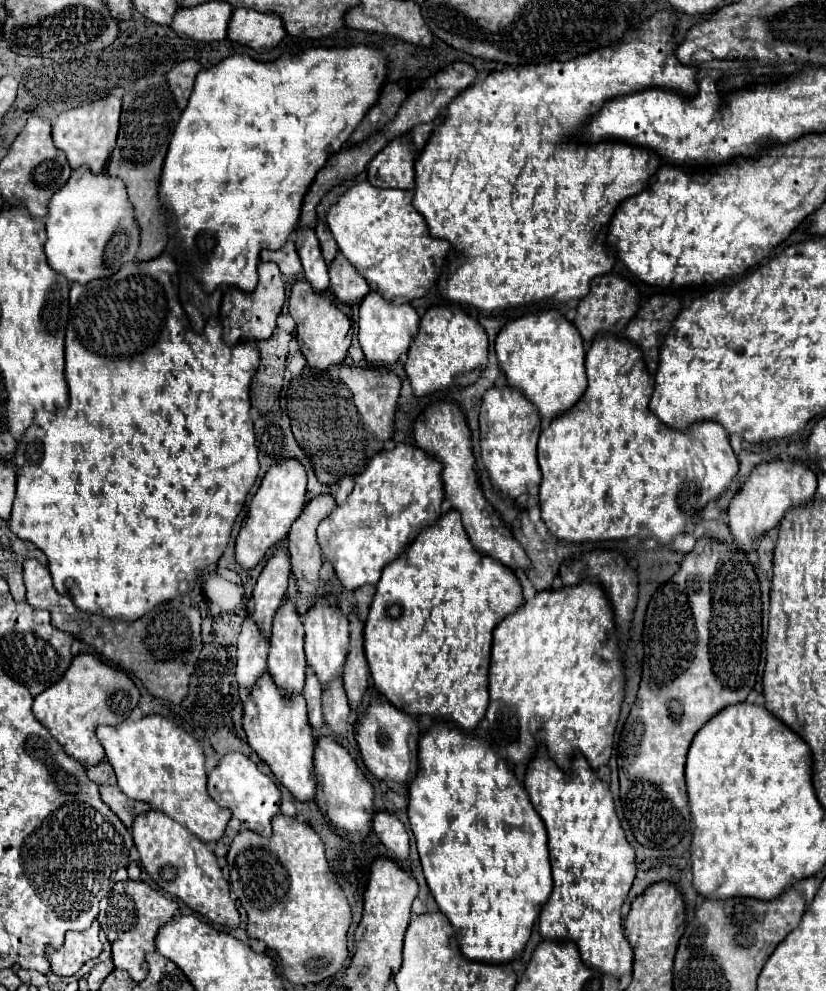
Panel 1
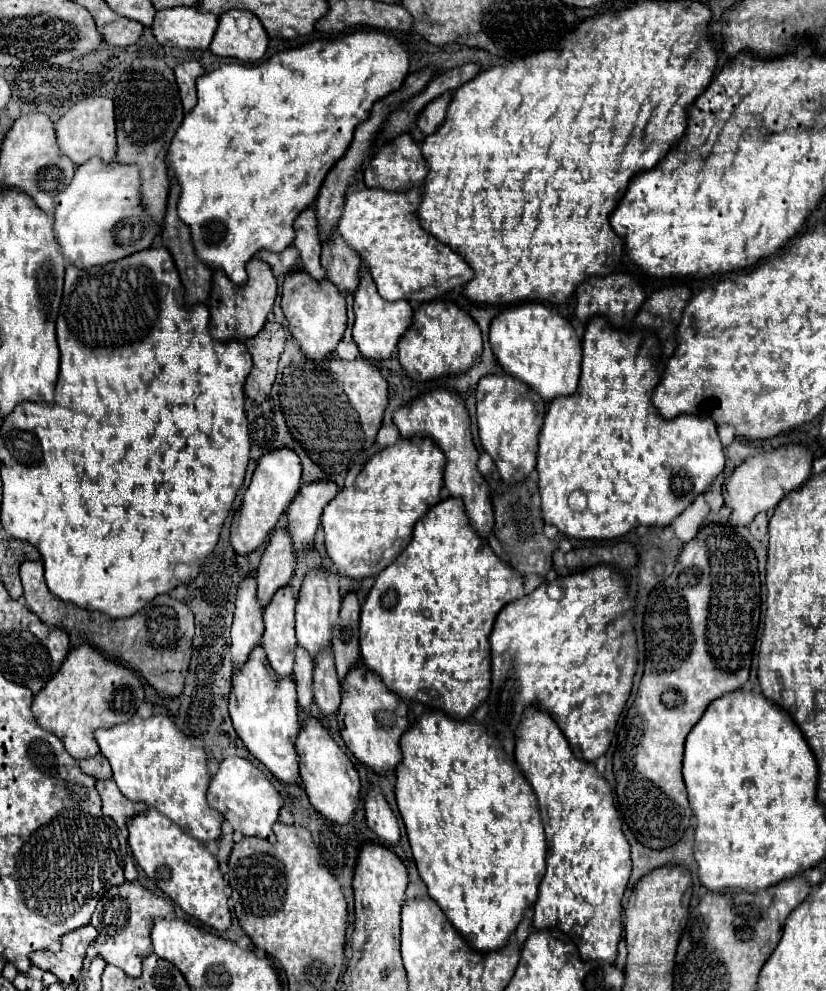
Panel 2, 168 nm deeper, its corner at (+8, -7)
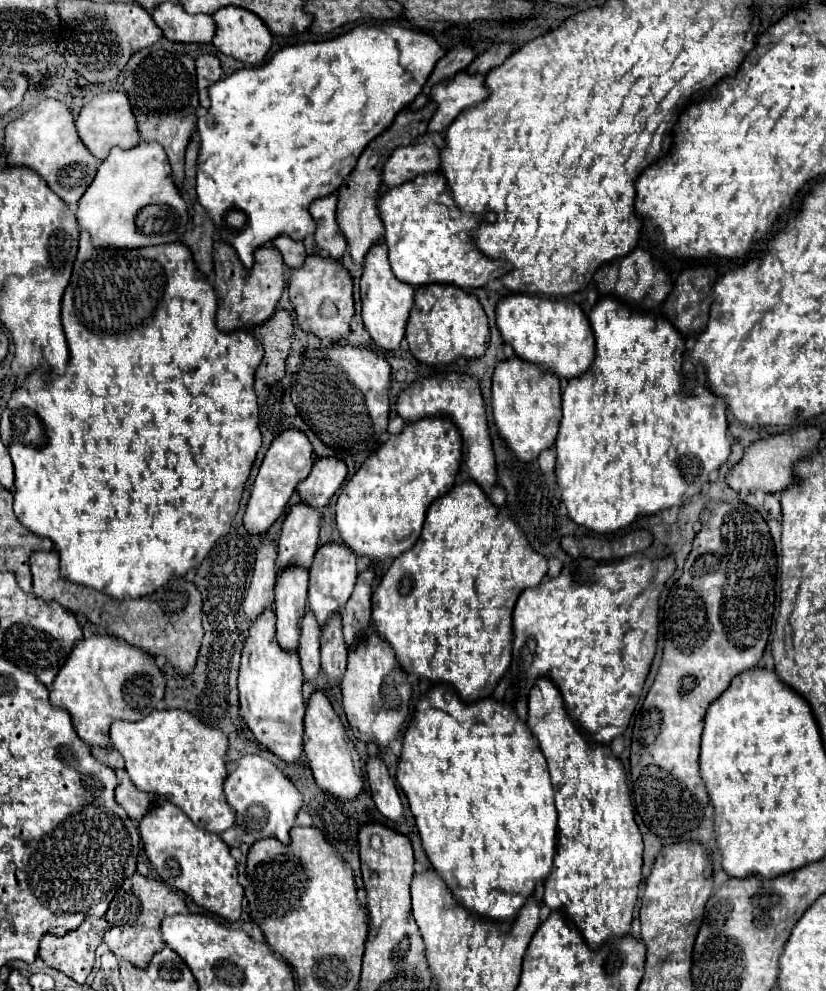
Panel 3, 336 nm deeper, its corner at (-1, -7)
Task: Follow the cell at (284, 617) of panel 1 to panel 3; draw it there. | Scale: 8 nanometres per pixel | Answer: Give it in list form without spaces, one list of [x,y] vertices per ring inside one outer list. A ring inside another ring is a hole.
[[[288,568],[276,580],[276,638],[282,650],[296,652],[300,640],[300,624],[306,612],[308,572],[304,568]]]

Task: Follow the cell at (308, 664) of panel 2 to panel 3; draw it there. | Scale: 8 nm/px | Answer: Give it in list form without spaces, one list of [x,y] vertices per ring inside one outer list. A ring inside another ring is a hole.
[[[308,610],[302,620],[298,656],[300,656],[302,670],[304,670],[304,678],[308,682],[316,680],[316,676],[320,672],[320,626],[316,624],[316,620],[312,620],[312,612],[308,612]]]

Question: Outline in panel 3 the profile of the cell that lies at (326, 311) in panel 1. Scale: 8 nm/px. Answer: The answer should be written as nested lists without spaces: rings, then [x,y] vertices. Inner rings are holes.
[[[318,254],[308,256],[300,268],[290,270],[288,292],[298,326],[304,332],[318,336],[326,344],[338,344],[350,336],[350,320],[354,318],[352,278],[336,260],[328,260]]]

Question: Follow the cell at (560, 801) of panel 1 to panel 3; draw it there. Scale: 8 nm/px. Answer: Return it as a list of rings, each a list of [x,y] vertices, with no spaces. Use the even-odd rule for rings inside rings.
[[[536,680],[530,692],[528,728],[546,756],[558,810],[558,846],[552,874],[544,884],[544,904],[552,912],[566,914],[578,926],[588,946],[596,950],[606,940],[620,938],[630,932],[632,914],[638,900],[638,884],[642,880],[642,834],[634,822],[626,772],[620,760],[612,756],[608,746],[590,744],[578,732],[572,720],[568,720],[560,692],[556,692],[556,686],[550,680]]]

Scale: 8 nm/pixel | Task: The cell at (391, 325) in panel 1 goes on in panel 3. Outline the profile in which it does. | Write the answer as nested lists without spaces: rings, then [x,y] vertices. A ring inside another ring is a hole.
[[[384,244],[372,246],[372,252],[368,252],[364,262],[364,272],[360,280],[360,298],[362,298],[362,318],[364,326],[374,340],[374,344],[382,350],[398,350],[404,328],[408,322],[408,314],[414,306],[414,288],[408,288],[408,284],[400,284],[392,276],[392,268],[388,264],[388,252],[384,252]]]

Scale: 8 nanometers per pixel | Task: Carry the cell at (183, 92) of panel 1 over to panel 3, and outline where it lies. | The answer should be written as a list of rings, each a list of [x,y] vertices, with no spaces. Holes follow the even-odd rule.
[[[200,56],[196,60],[196,82],[198,82],[198,98],[200,98],[200,106],[208,108],[210,100],[208,100],[208,88],[210,84],[214,84],[216,80],[220,80],[222,76],[222,68],[216,56]]]

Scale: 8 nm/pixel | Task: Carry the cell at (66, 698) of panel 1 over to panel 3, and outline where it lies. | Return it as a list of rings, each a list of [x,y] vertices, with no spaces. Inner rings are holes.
[[[94,634],[90,638],[84,638],[76,644],[72,654],[68,656],[64,668],[58,672],[52,688],[50,688],[50,704],[56,708],[64,708],[72,716],[72,724],[76,734],[88,744],[88,746],[102,746],[106,748],[108,742],[108,728],[114,720],[126,720],[126,722],[138,722],[146,718],[156,704],[164,696],[166,682],[162,678],[160,668],[154,664],[154,658],[142,652],[140,648],[132,648],[126,642],[120,642],[112,636]]]

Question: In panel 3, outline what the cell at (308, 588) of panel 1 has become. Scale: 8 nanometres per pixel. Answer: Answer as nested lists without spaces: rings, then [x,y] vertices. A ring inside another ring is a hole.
[[[316,458],[312,472],[298,484],[300,500],[322,510],[346,480],[346,464],[336,458]]]

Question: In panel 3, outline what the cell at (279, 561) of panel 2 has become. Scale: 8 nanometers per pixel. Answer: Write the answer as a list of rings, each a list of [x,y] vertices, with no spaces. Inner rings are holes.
[[[296,504],[288,512],[278,540],[278,574],[288,566],[310,568],[318,550],[318,530],[322,514],[306,504]]]

